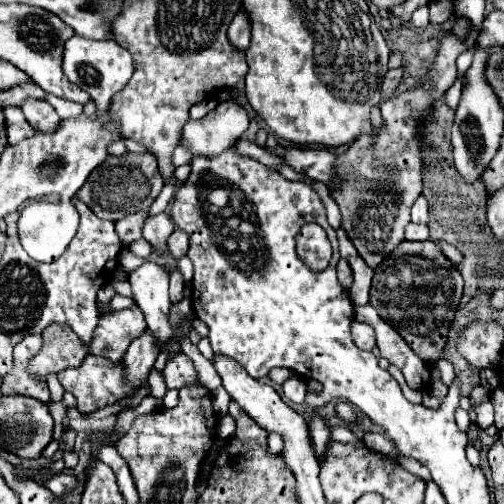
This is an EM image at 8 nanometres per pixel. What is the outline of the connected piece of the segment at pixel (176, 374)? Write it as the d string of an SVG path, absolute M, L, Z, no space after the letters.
M177 354L173 360L167 362L163 370L163 378L165 378L167 390L179 390L185 384L197 382L197 370L191 358L187 358L185 354Z

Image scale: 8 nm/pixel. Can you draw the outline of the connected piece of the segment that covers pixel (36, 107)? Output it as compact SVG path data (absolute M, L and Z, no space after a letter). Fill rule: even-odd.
M31 100L21 110L23 110L27 122L31 122L31 126L39 132L55 132L61 124L61 118L57 116L57 112L53 110L53 106L49 102Z

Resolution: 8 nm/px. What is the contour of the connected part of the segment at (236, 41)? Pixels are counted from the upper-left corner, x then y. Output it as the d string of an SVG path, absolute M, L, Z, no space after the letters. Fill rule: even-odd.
M243 8L235 14L227 34L229 34L229 40L231 40L233 46L237 46L241 50L247 50L249 40L251 40L251 22L249 22L249 16Z

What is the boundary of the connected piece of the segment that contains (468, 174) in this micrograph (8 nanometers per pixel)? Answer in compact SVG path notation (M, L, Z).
M475 44L475 58L471 68L467 70L467 86L461 94L461 102L455 114L453 122L453 160L455 168L461 174L461 178L467 184L473 184L481 178L481 174L487 170L491 158L499 150L501 134L503 134L503 108L499 106L499 100L495 94L491 94L491 88L487 82L483 82L483 62L487 62L489 52Z

